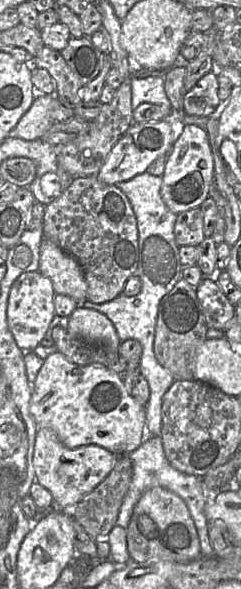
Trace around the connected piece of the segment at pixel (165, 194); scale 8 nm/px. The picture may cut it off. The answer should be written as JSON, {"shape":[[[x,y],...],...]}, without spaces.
{"shape":[[[193,124],[184,125],[171,145],[162,174],[161,195],[164,202],[177,214],[199,208],[209,198],[212,176],[212,151],[205,128]]]}

